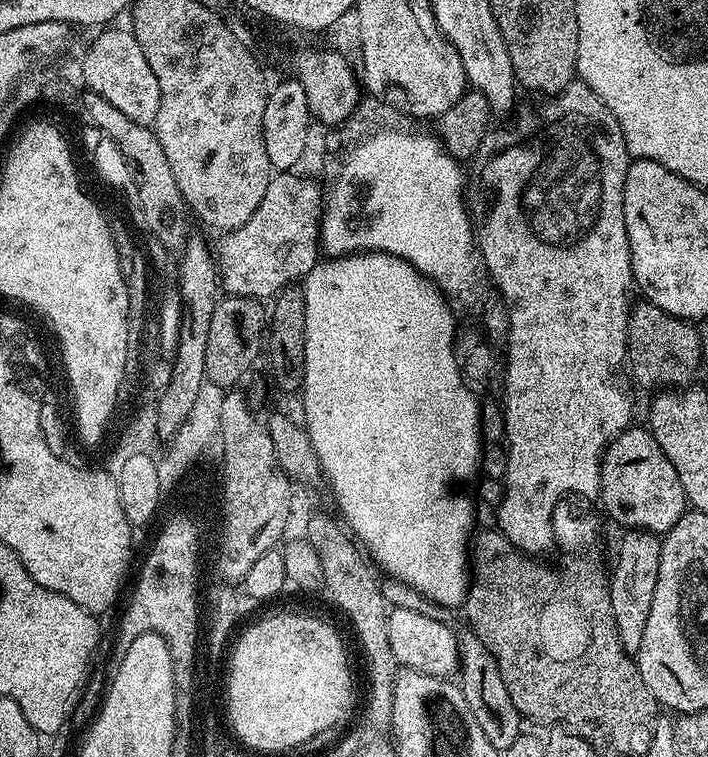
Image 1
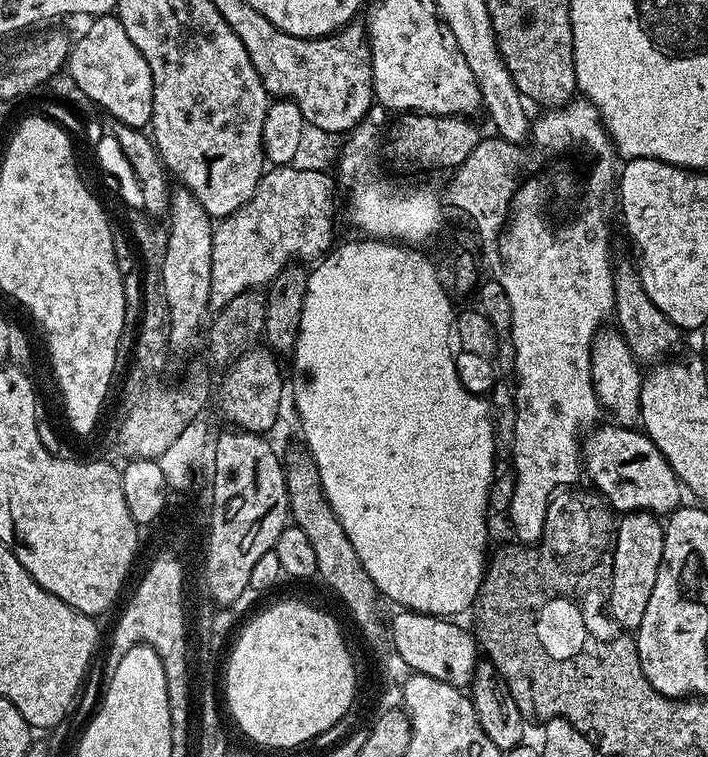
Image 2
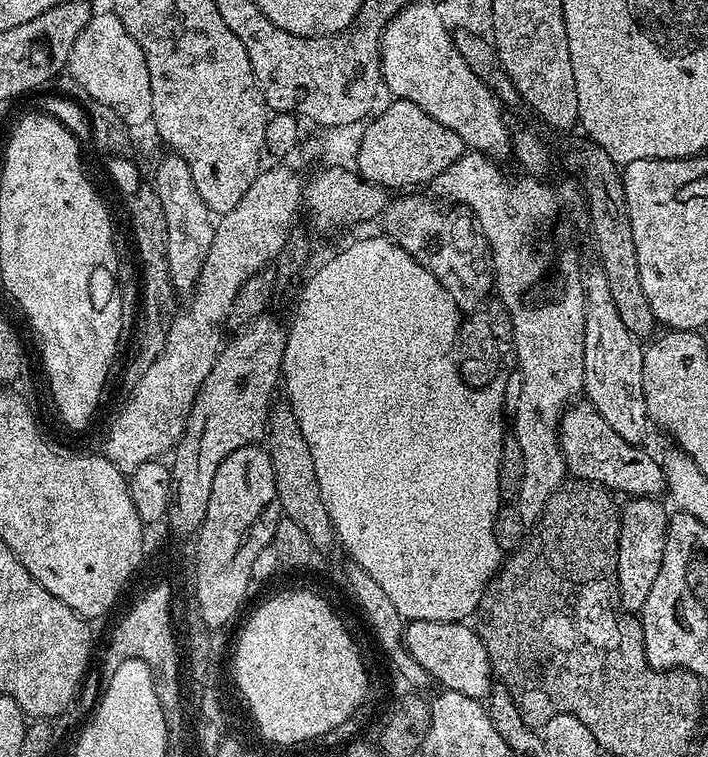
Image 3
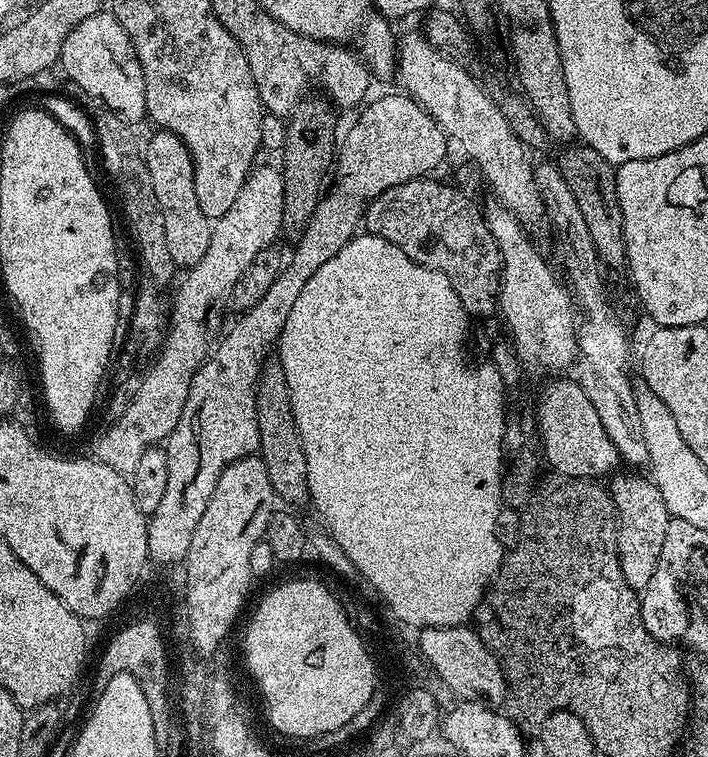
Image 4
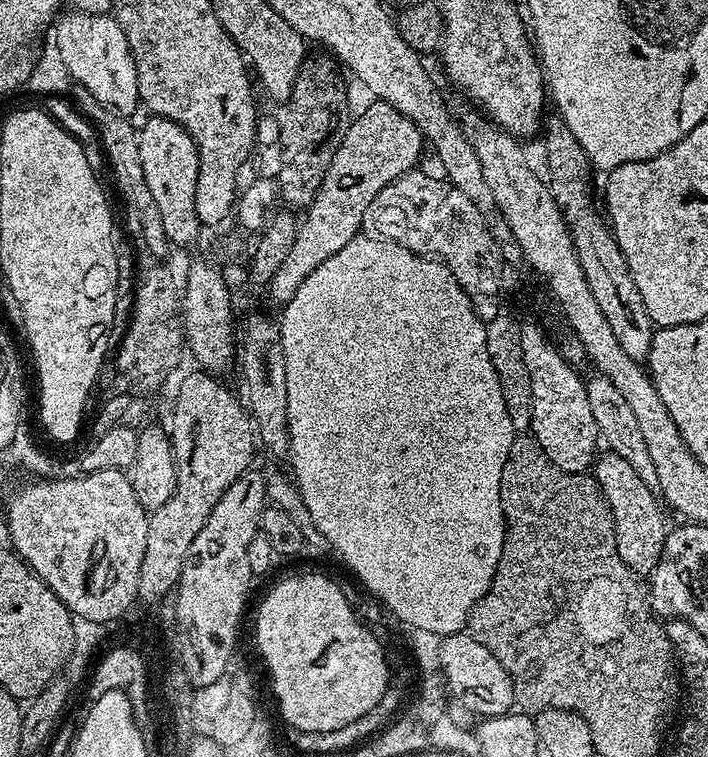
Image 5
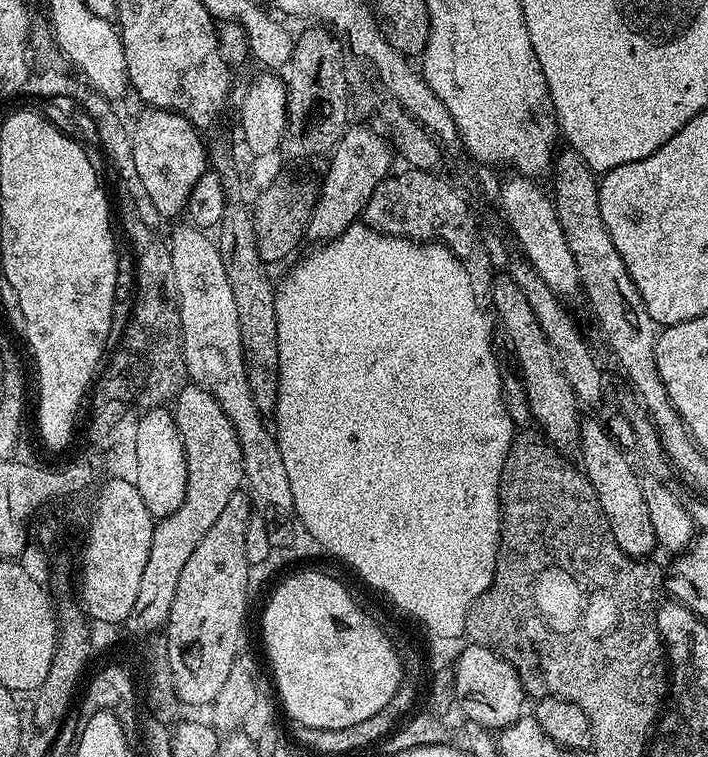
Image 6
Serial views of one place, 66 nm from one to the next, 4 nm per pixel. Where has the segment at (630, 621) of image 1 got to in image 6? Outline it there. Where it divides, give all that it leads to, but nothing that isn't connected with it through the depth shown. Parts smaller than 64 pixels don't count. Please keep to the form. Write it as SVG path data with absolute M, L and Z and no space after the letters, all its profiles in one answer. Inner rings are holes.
M588 416L581 419L579 452L582 456L582 471L588 477L590 486L594 486L594 494L598 494L598 502L610 522L614 542L618 542L618 546L627 556L651 557L651 552L657 551L658 548L654 525L650 522L650 510L647 508L646 499L642 498L640 476L632 469L632 464L628 461L628 452L610 436L603 423L601 426L596 419Z

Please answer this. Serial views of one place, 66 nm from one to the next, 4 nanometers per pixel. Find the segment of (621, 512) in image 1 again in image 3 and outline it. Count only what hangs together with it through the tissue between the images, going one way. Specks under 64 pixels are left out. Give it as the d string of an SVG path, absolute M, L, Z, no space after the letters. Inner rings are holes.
M573 402L560 415L560 449L564 459L564 467L569 477L577 480L586 480L590 484L599 484L600 487L611 490L613 493L625 492L628 498L637 496L659 497L665 491L664 472L661 461L647 452L647 447L637 446L626 442L609 425L602 415L589 402Z

